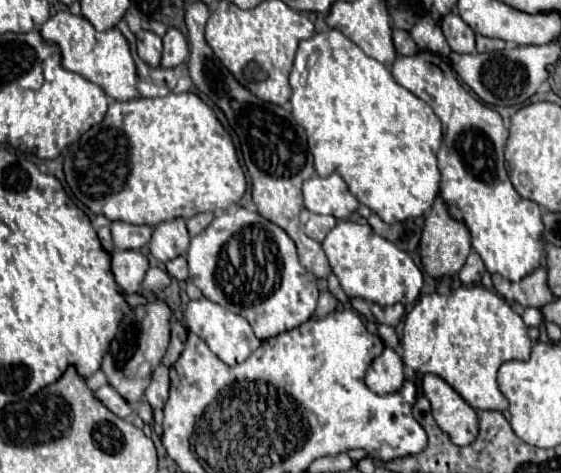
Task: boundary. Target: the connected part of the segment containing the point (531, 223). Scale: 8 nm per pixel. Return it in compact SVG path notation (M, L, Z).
M420 51L414 57L398 55L390 71L402 87L412 91L422 101L426 101L442 123L442 147L438 151L438 169L442 173L440 197L444 199L450 217L462 221L468 227L472 249L482 257L490 273L498 273L504 279L514 283L520 281L520 277L528 275L540 265L540 259L544 253L544 245L542 241L538 241L538 233L542 233L542 219L540 219L538 203L520 197L508 179L506 165L504 165L504 145L506 145L508 129L504 127L500 113L496 109L486 107L478 99L474 99L460 85L456 71L450 67L448 59L434 55L430 51Z

